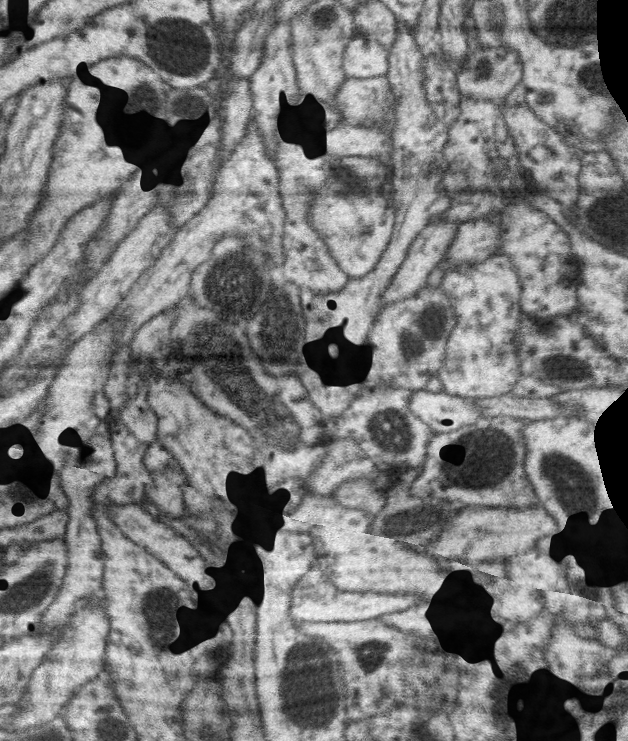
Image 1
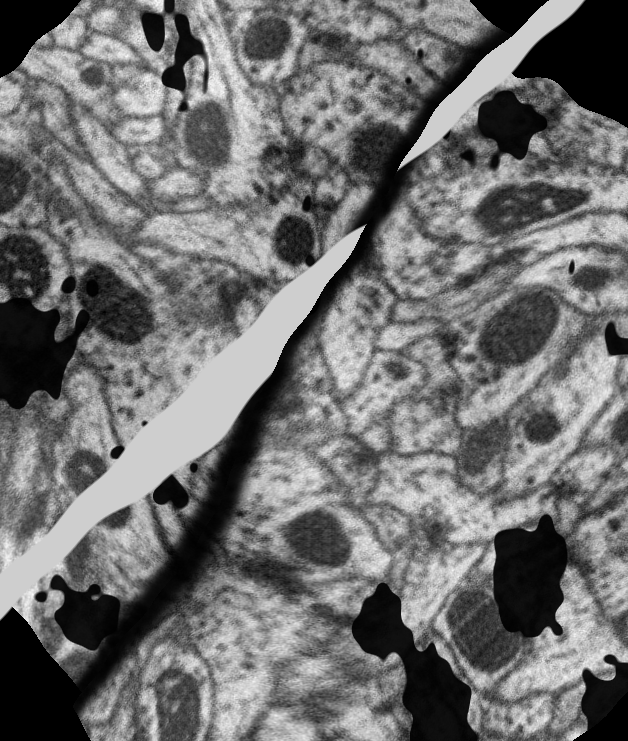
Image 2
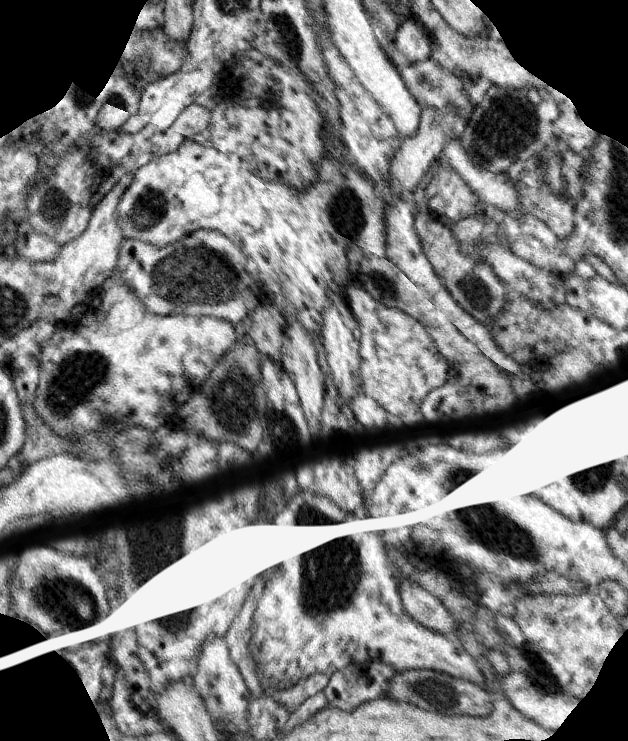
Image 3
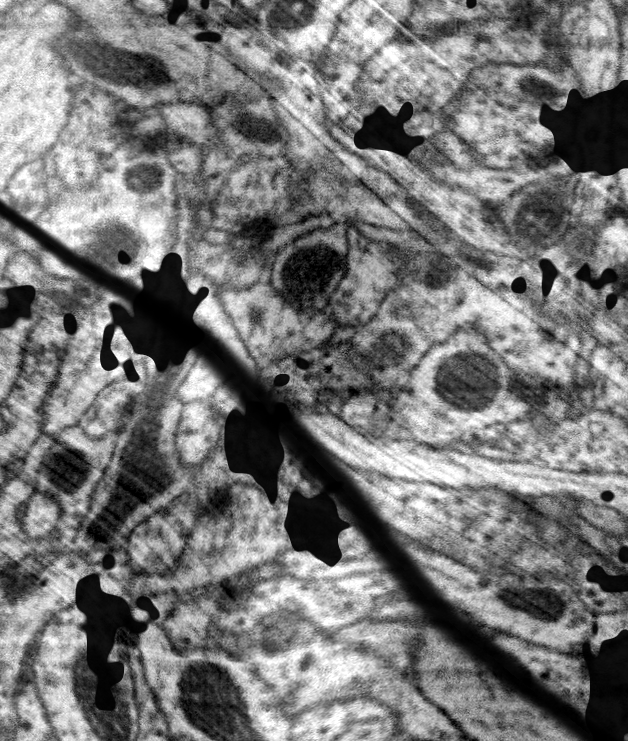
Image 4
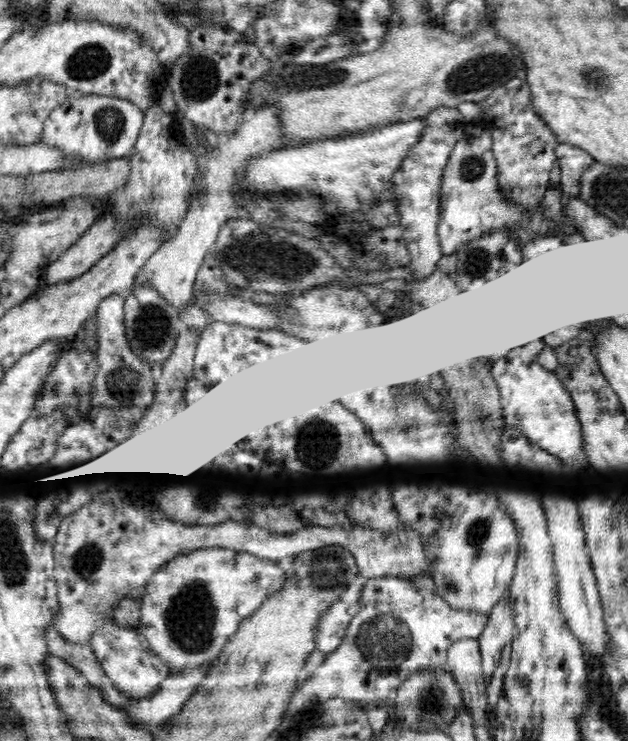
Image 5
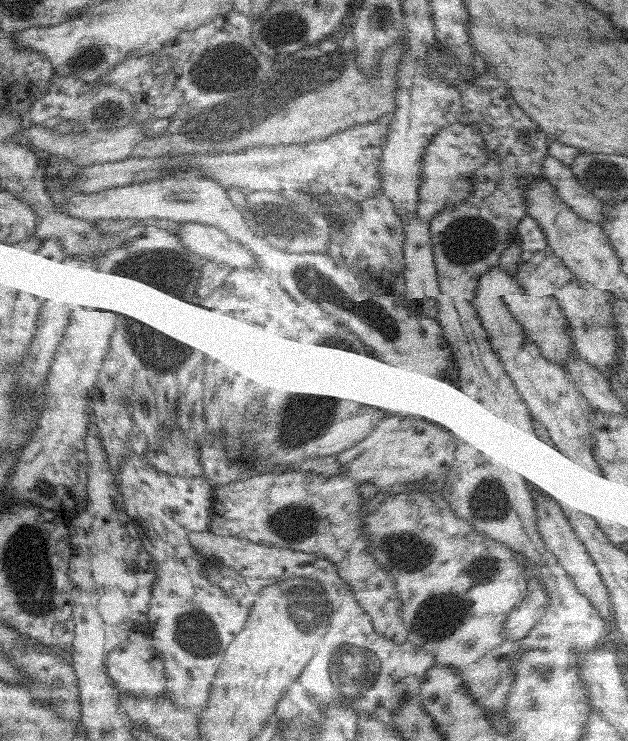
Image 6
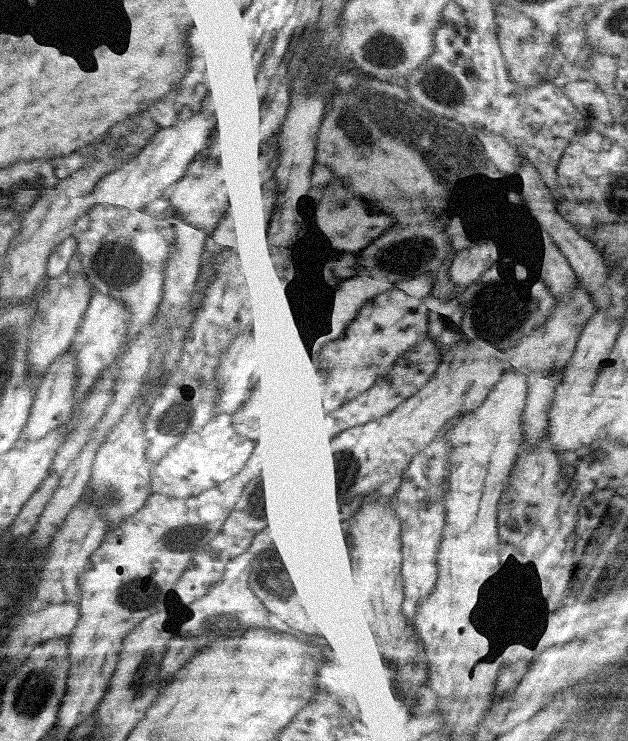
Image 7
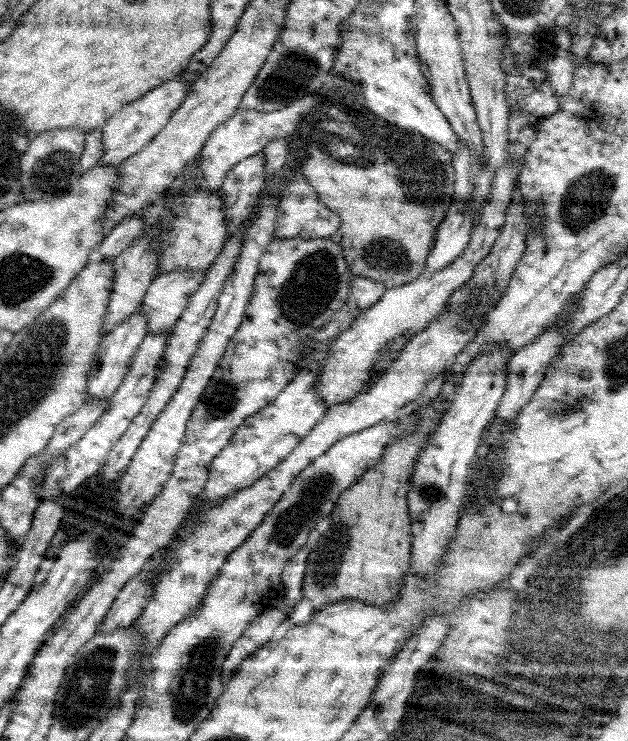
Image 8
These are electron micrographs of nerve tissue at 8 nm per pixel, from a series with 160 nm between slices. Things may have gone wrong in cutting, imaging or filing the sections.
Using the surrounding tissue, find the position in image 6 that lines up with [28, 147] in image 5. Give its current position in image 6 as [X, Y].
[11, 133]

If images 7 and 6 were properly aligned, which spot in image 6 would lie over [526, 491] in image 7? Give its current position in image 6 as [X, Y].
[112, 536]

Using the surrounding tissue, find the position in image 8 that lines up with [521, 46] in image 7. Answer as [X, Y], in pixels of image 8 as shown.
[484, 41]

